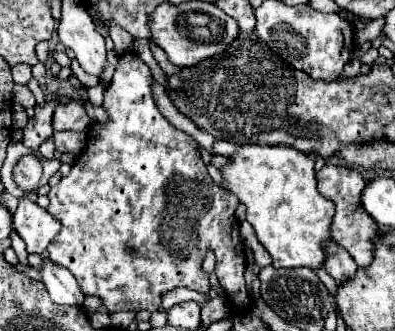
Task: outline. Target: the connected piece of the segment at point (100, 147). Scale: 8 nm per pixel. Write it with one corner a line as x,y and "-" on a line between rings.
129,52
129,54
123,54
119,58
119,64
115,68
113,80
111,80
107,92
105,92
105,102
103,102
103,108
111,116
109,122
107,124
91,124
89,126
89,142
87,142
85,154
81,154
77,158
77,162
73,164
69,176
61,178
61,182
49,190
51,204
49,204
47,210
53,216
59,216
59,220
63,224
61,232
55,236
55,240
47,248
49,258
73,272
73,276
77,278
77,284
81,286
83,294
93,294
93,296
103,298
103,304
109,308
109,312
119,312
119,310
149,310
149,312
157,312
157,308
161,306
161,294
167,292
167,290
173,290
173,288
179,288
179,286
189,288
189,290
197,290
197,292
207,292
209,290
209,276
203,272
201,262
205,258
205,252
211,248
216,256
215,274
219,284
227,290
229,304
231,306
239,306
239,308
233,308
233,310
235,312
243,312
243,310
249,308
251,300
249,300
249,294
247,294
247,288
245,288
245,278
243,278
245,254
243,254
243,244
241,244
241,236
239,236
239,226
237,226
237,220
235,220
235,208
237,208
239,200
237,200
237,196
233,196
231,192
227,192
225,188
217,186
211,180
211,176
207,172
207,166
201,160
199,144
193,140
193,136
189,136
183,130
177,130
159,112
159,106
157,106
157,102
153,98
153,90
151,90
153,82
155,82
155,78
153,78
149,66
143,64
135,54

